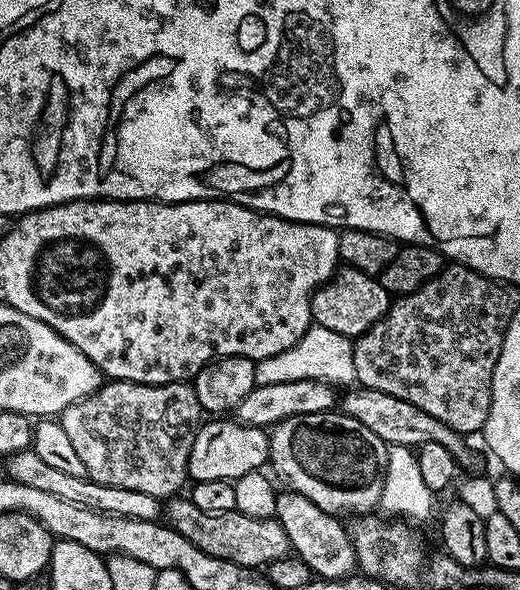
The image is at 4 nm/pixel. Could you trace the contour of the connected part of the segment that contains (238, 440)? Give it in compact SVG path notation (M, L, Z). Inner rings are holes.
M210 419L199 428L188 459L191 482L208 479L237 481L249 473L257 473L270 459L270 438L267 430L241 425L237 419ZM230 420L230 421L226 421ZM210 421L210 422L209 422Z

